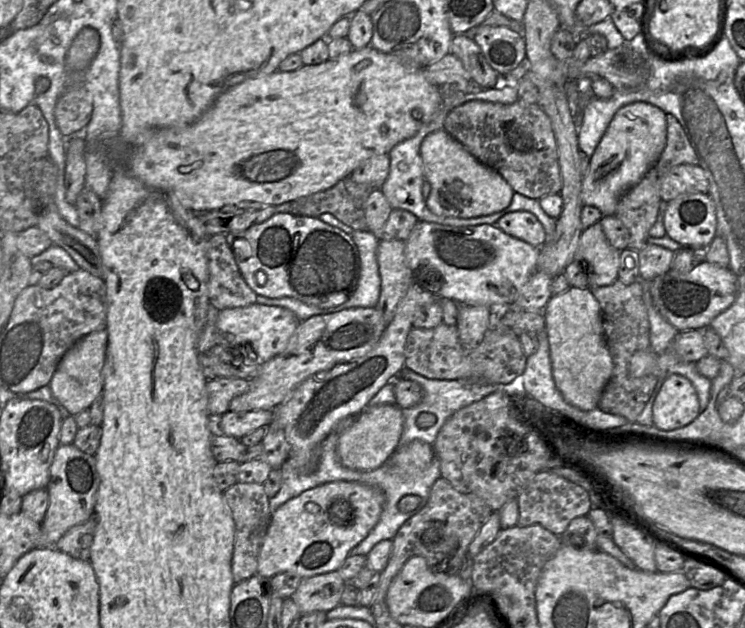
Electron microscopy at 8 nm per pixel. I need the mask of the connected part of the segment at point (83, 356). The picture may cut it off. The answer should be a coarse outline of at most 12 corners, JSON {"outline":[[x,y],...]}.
{"outline":[[108,333],[78,340],[49,383],[70,416],[103,390]]}

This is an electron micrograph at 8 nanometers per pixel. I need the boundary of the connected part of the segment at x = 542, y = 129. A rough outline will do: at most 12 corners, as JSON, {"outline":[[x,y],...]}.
{"outline":[[468,101],[444,129],[514,192],[560,193],[538,103]]}

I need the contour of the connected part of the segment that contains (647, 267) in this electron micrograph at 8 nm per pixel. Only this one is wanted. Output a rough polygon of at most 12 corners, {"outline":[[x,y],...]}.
{"outline":[[654,244],[639,250],[639,279],[672,268],[675,252]]}

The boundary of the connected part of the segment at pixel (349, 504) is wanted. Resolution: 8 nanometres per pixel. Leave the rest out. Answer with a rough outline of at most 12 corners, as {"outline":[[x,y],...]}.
{"outline":[[322,484],[271,515],[256,575],[338,571],[384,493]]}

